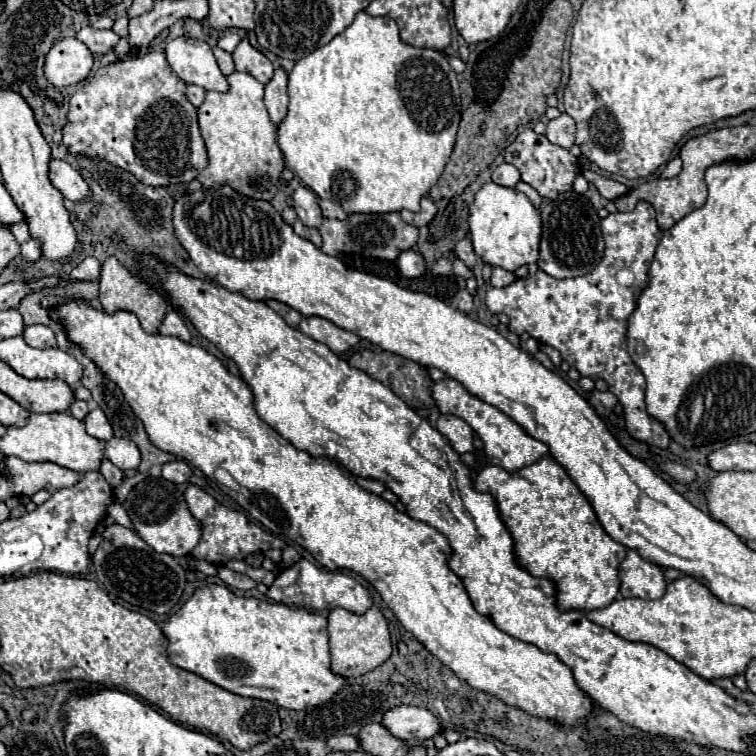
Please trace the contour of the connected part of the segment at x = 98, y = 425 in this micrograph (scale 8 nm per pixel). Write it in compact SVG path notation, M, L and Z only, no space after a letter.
M95 408L87 414L87 418L83 420L85 426L87 426L87 434L101 440L101 442L107 442L113 438L113 430L111 430L111 424L107 422L105 414L101 408Z

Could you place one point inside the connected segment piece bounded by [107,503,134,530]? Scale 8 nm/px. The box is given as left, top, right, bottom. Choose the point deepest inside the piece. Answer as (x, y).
(116, 510)

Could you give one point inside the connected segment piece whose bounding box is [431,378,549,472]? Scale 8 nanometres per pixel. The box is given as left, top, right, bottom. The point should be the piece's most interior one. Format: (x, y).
(506, 445)

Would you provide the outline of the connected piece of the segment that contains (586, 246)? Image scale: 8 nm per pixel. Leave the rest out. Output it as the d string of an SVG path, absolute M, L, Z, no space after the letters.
M563 192L559 198L541 206L543 236L541 236L541 256L537 266L553 278L573 278L589 274L603 258L603 238L601 238L601 218L597 216L593 204L577 194Z

